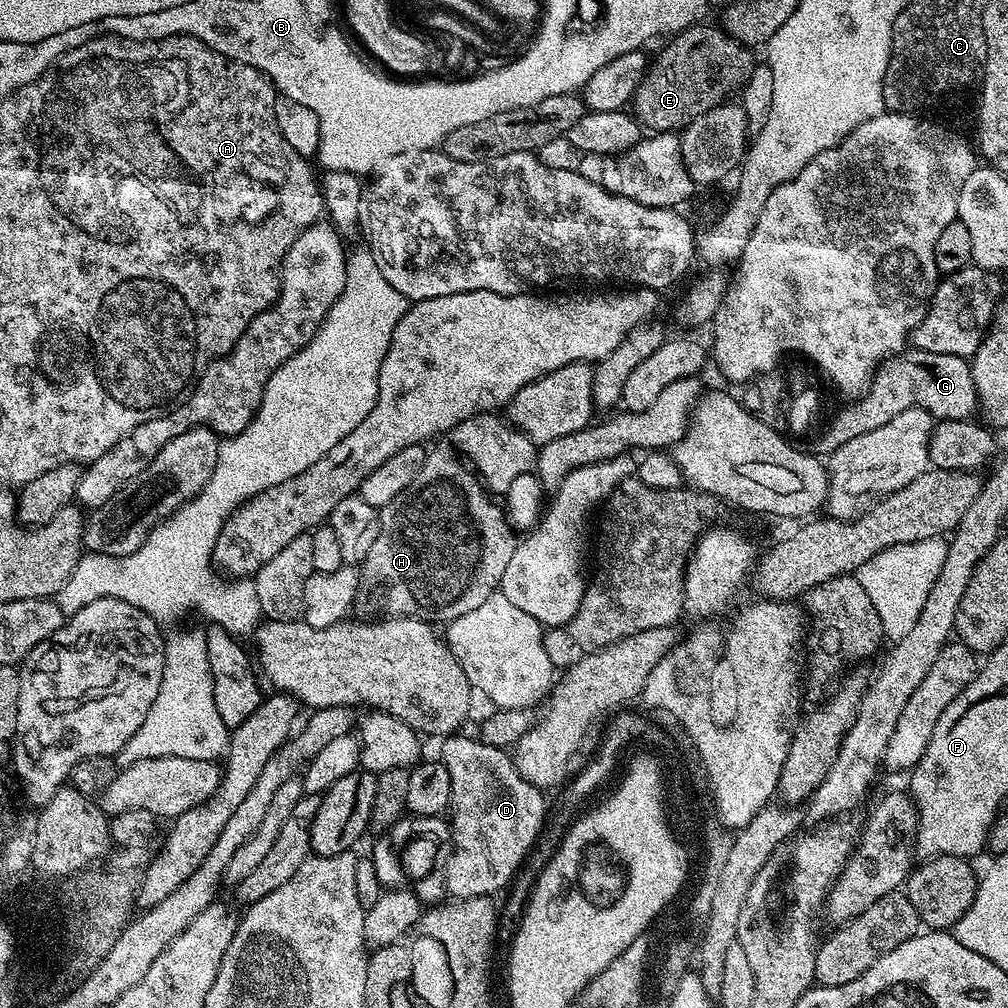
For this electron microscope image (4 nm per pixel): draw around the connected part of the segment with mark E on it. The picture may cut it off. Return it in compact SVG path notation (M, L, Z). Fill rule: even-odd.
M697 22L684 29L683 32L675 33L672 40L654 59L649 63L642 82L636 87L630 101L631 111L645 129L653 133L676 132L689 125L692 120L702 114L706 114L711 108L718 107L729 99L728 96L739 93L744 84L750 78L754 67L752 60L753 49L746 44L739 44L732 36L724 31L723 27L711 28L705 22Z

